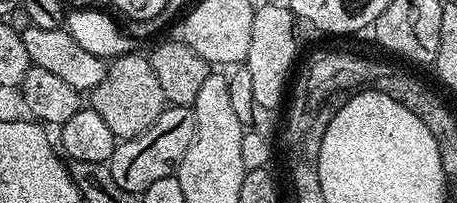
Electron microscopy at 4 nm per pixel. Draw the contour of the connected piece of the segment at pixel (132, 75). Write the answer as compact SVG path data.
M129 53L113 58L108 63L106 77L102 77L99 85L90 92L90 106L98 113L98 117L102 117L102 121L106 121L110 133L114 133L117 140L120 141L138 137L138 133L146 133L146 129L150 129L150 125L154 125L154 121L158 121L158 117L166 106L162 85L158 85L158 77L154 77L151 58L147 54L136 54Z

